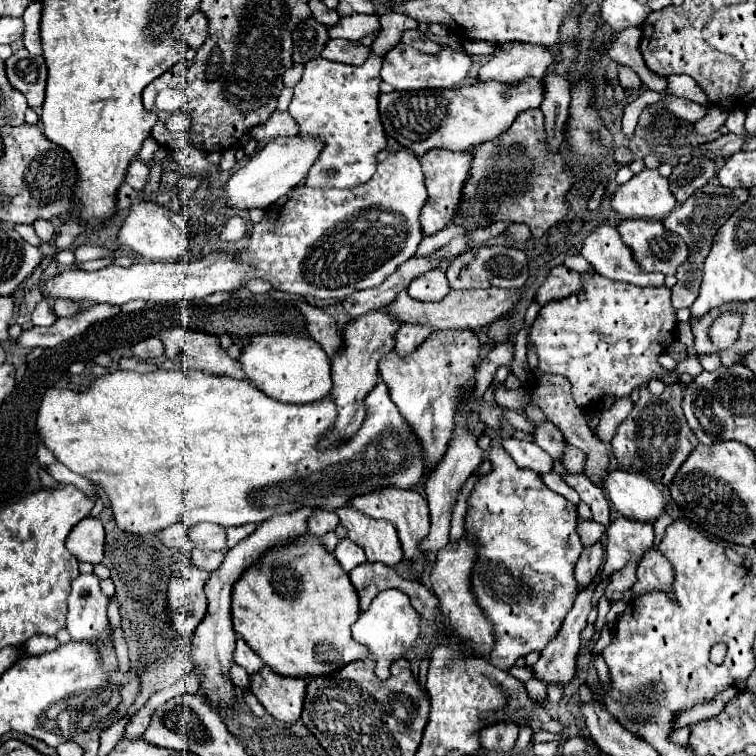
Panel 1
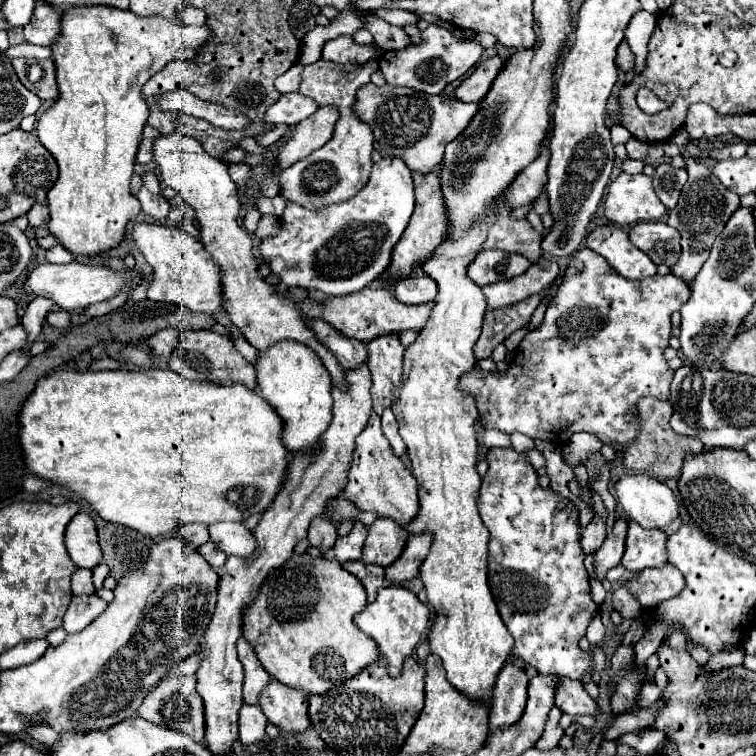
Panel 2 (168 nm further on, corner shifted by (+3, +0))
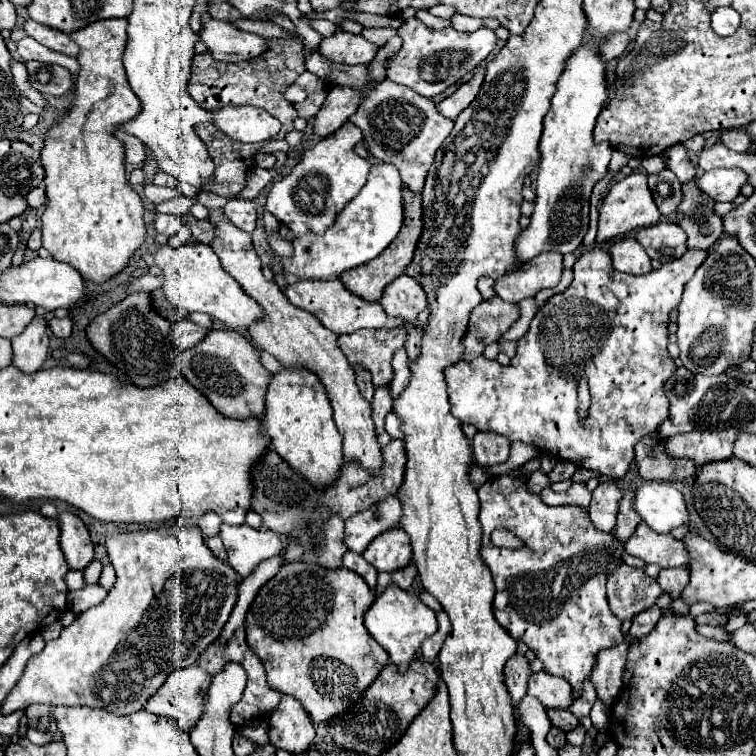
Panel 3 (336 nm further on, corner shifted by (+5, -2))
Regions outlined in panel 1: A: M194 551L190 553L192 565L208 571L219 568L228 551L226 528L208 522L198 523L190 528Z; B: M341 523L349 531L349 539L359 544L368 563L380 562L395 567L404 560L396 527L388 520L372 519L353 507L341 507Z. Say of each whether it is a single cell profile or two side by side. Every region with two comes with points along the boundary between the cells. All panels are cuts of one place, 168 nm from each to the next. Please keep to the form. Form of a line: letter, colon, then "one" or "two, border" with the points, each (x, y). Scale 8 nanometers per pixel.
A: two, border (194, 548), (206, 547), (225, 552)
B: one

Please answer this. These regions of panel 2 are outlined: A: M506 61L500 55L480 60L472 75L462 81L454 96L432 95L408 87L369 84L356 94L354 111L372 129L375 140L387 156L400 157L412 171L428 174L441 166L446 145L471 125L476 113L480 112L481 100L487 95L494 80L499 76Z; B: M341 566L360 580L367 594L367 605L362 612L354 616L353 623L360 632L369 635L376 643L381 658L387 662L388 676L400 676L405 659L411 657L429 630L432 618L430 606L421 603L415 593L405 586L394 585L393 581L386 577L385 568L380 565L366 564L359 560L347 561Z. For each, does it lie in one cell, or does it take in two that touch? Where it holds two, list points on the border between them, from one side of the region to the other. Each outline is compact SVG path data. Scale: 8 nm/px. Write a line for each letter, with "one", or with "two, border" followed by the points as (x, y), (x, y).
A: two, border (454, 96), (466, 102), (471, 100), (480, 101)
B: two, border (393, 585), (383, 586), (375, 594), (373, 600), (367, 604)

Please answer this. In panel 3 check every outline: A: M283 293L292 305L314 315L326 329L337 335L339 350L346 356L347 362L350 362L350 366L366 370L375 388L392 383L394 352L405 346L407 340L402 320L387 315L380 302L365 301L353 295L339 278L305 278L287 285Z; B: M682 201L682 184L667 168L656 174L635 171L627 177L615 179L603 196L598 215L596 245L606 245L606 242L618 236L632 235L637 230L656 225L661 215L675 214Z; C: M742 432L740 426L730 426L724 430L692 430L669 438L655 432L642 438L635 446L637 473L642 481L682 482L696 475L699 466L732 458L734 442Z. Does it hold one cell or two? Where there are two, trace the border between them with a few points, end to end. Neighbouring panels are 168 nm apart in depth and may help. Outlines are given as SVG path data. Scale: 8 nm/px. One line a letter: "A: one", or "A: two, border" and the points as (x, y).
A: two, border (402, 326), (362, 328), (337, 335)
B: two, border (647, 174), (647, 186), (657, 206), (657, 210), (661, 214)
C: two, border (665, 438), (664, 452), (666, 454), (675, 458), (690, 459), (698, 466)

